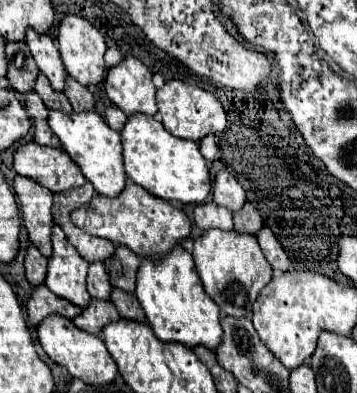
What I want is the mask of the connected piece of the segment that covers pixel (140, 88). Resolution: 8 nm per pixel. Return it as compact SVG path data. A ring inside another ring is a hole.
M125 57L117 67L107 73L107 97L125 115L155 115L155 85L151 81L151 71L135 57Z

